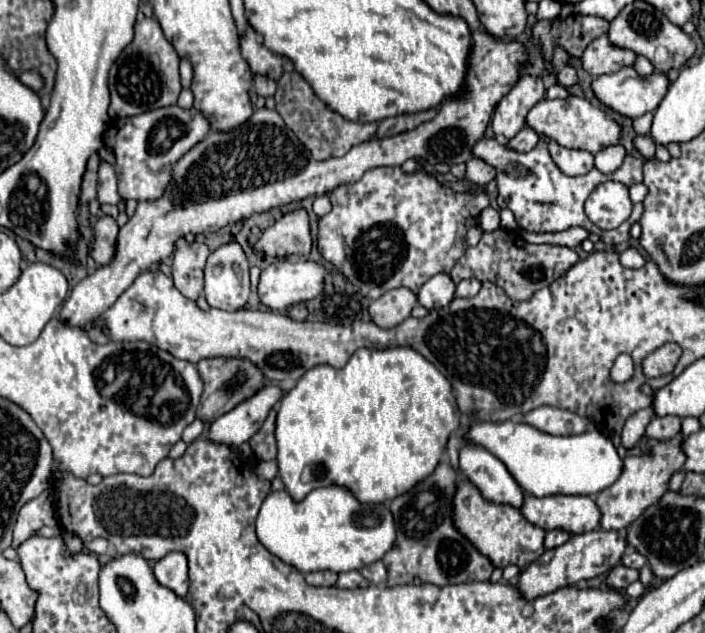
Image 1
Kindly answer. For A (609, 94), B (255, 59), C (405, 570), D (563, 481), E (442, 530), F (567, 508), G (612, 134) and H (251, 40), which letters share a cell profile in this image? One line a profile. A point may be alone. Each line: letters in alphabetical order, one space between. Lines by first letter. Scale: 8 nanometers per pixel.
A
B H
C E
D
F
G

